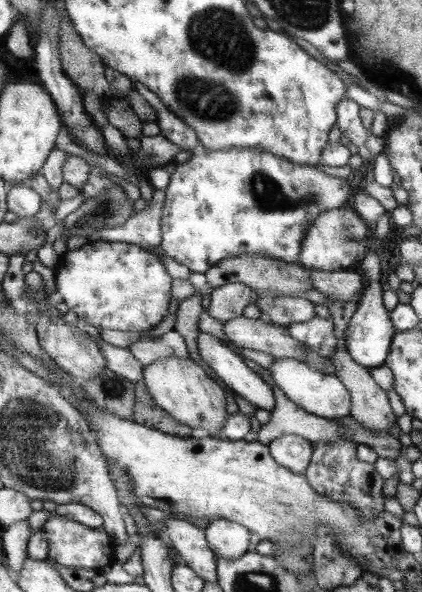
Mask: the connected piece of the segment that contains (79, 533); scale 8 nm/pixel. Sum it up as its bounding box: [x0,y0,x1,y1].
[42,513,113,570]

